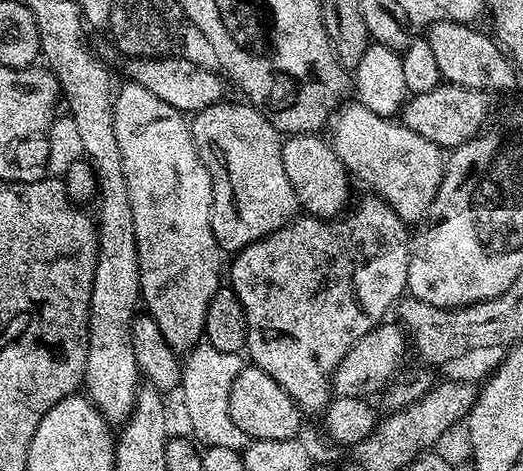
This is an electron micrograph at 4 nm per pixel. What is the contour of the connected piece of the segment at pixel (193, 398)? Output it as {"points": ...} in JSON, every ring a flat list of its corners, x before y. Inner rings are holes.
{"points":[[207,344,197,345,185,358,182,362,182,391,184,410,192,425,191,437,204,448,217,446,243,451,250,439,230,416,230,388,238,372,244,370,245,359,240,354,219,354,213,346]]}

